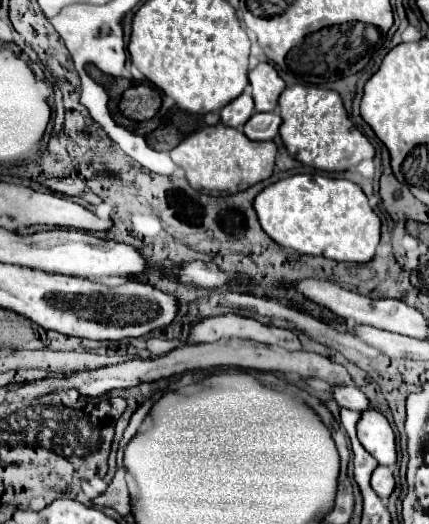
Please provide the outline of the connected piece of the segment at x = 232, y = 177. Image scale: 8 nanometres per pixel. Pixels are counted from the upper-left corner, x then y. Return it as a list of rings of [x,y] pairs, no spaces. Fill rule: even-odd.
[[[227,125],[205,127],[187,139],[183,139],[173,151],[171,159],[185,169],[187,181],[197,191],[221,191],[221,193],[239,193],[247,187],[265,181],[273,175],[275,169],[277,145],[273,141],[249,141],[239,129]]]

